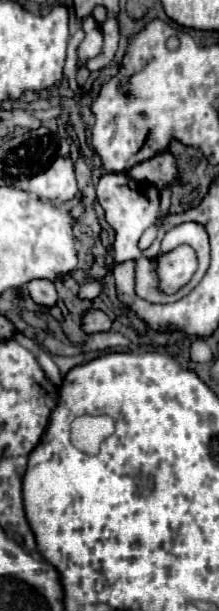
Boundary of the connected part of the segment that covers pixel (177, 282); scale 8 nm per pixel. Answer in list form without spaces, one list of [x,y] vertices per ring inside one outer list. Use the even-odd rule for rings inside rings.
[[[179,246],[175,252],[169,252],[159,260],[159,278],[163,284],[163,292],[175,292],[193,276],[197,268],[197,258],[193,248]]]

